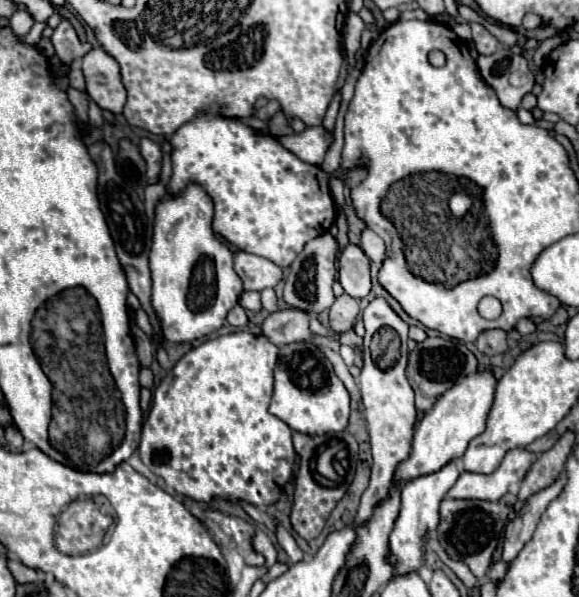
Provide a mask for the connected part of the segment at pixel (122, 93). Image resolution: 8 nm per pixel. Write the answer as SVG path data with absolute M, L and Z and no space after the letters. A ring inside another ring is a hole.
M100 46L92 48L82 60L82 72L88 84L88 94L94 102L112 114L120 114L126 102L126 90L120 82L120 66Z

